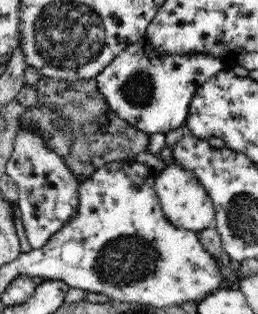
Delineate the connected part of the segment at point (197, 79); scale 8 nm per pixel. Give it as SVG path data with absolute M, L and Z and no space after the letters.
M146 36L127 46L119 53L94 79L96 80L101 96L107 101L113 113L127 121L131 126L149 134L167 134L175 128L185 128L189 114L190 102L196 90L208 78L225 70L225 64L220 58L210 54L169 54L159 53L150 44Z

